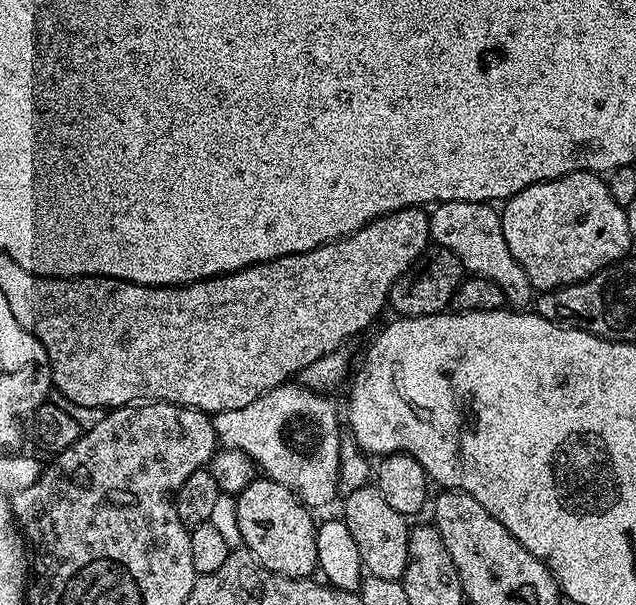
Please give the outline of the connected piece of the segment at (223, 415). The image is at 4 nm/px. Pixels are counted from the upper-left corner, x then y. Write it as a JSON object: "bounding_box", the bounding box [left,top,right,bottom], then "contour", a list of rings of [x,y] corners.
{"bounding_box":[213,383,340,510],"contour":[[[284,383],[256,398],[256,402],[240,406],[240,410],[213,413],[218,443],[222,448],[243,452],[261,471],[266,471],[263,473],[269,479],[297,490],[302,503],[317,510],[340,492],[340,408],[330,399],[297,383]]]}

